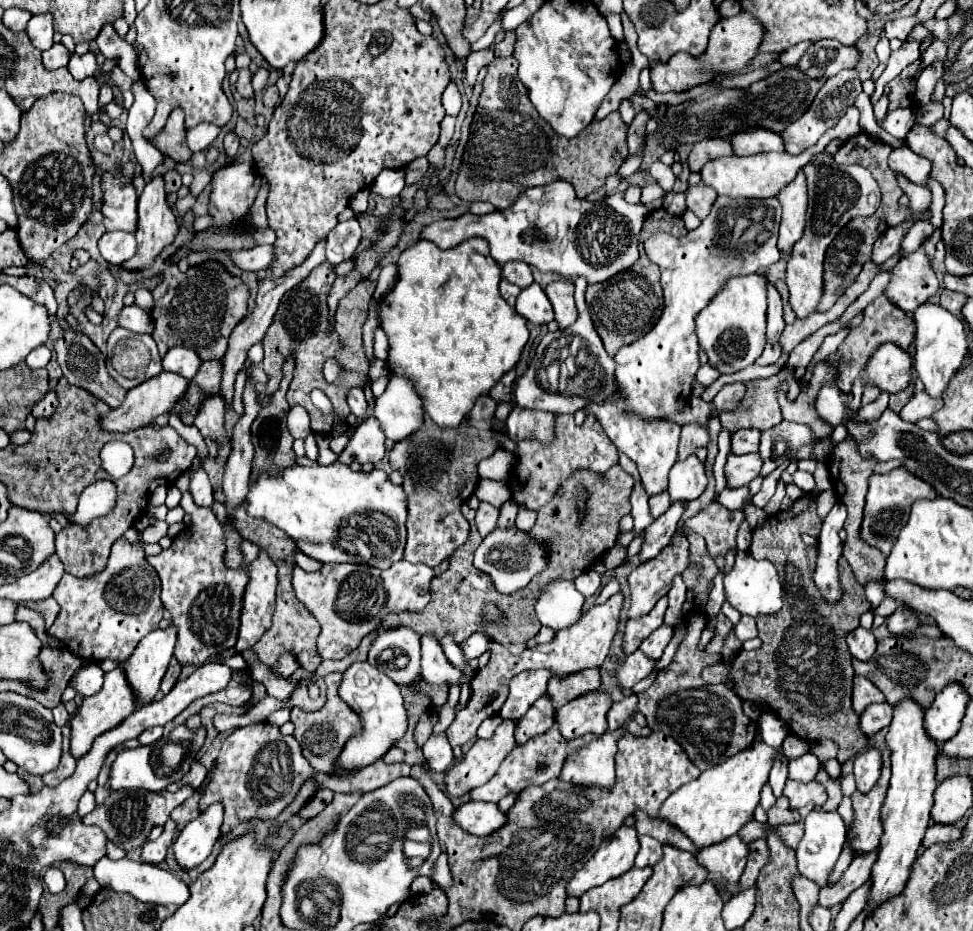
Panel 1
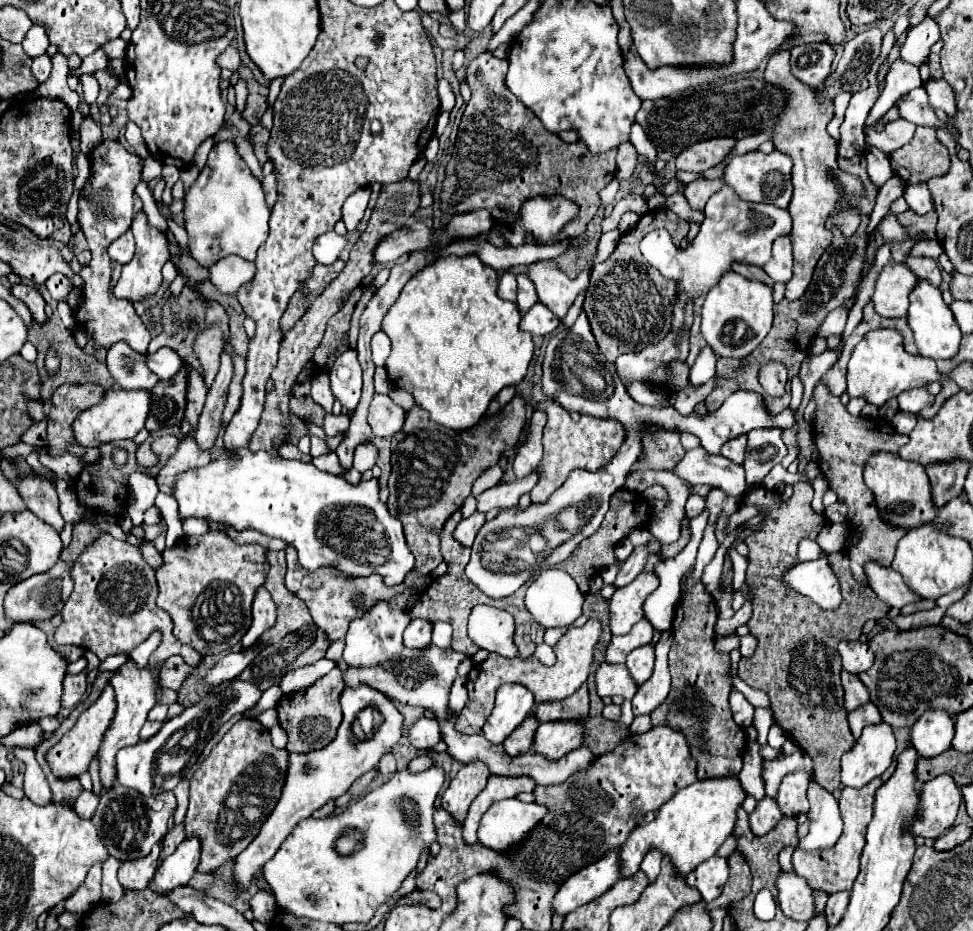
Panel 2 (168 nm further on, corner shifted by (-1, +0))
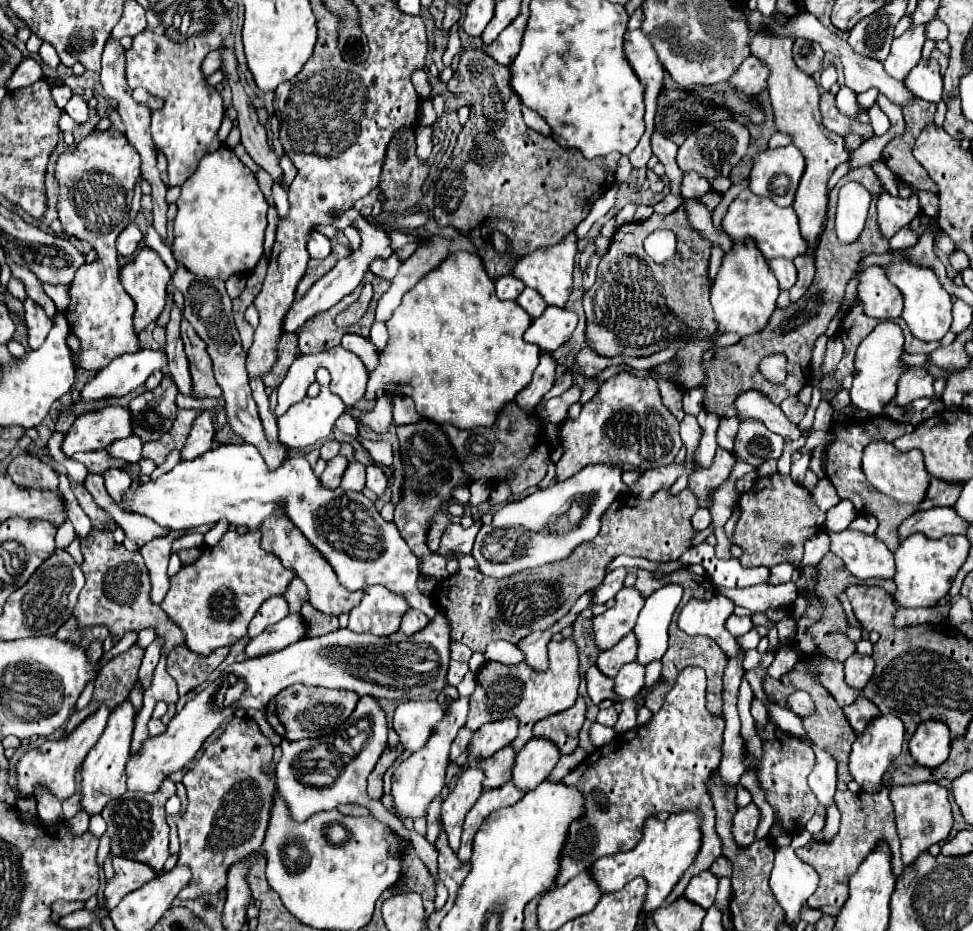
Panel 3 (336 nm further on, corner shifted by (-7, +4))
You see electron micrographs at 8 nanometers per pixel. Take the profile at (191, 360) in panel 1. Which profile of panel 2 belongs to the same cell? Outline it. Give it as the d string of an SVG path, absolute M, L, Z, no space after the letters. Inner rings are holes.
M158 349L156 353L146 355L146 365L152 373L158 375L158 379L170 379L174 373L178 373L184 365L184 361L178 357L176 351L172 349Z

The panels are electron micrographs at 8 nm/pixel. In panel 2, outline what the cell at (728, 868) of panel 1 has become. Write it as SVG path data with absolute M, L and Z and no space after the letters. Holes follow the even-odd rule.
M710 857L708 861L700 863L688 877L686 883L700 891L702 899L708 903L720 897L722 887L728 879L728 861L724 857Z

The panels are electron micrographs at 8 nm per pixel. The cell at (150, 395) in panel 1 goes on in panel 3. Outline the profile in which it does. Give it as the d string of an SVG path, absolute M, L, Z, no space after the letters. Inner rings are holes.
M108 405L102 411L80 415L64 437L62 451L70 457L76 451L100 451L114 441L132 435L132 413L128 407Z

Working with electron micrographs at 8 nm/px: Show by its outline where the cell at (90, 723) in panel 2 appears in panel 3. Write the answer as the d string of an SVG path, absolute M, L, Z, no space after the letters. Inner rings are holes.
M100 705L100 709L92 713L86 721L82 721L68 737L62 737L58 741L44 741L40 747L24 753L16 767L20 795L34 795L36 785L46 785L58 799L70 797L76 791L76 773L80 771L82 761L86 759L86 753L96 745L96 741L104 733L108 715L110 715L110 709L106 705Z

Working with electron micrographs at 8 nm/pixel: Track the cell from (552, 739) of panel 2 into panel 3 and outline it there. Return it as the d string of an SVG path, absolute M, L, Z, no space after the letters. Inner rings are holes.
M532 737L522 751L516 755L512 781L518 789L534 789L538 783L542 783L552 769L556 767L560 759L560 749L550 739L538 739Z

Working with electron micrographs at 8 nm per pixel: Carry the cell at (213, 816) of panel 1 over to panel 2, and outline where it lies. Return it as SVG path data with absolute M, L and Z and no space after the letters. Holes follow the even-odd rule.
M194 837L190 841L188 839L182 841L178 849L160 863L148 889L156 895L168 895L172 889L188 885L188 881L196 873L198 861L200 861L200 843Z

